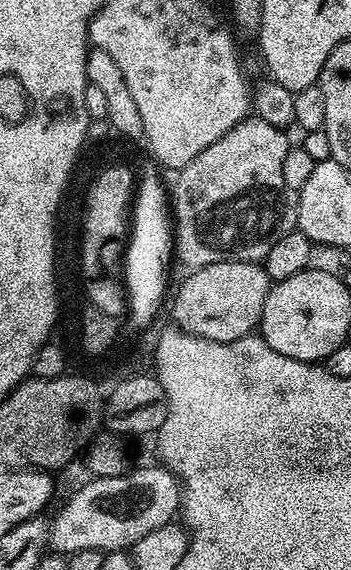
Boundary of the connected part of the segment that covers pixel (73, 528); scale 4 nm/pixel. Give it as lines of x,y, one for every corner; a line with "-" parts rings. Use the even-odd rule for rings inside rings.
164,466
134,467
115,478
89,478
86,484
62,506
49,524
48,547
57,554
79,550
119,552
170,523
181,507
181,483

